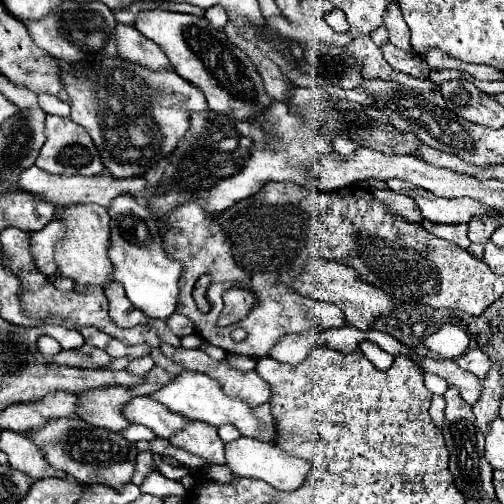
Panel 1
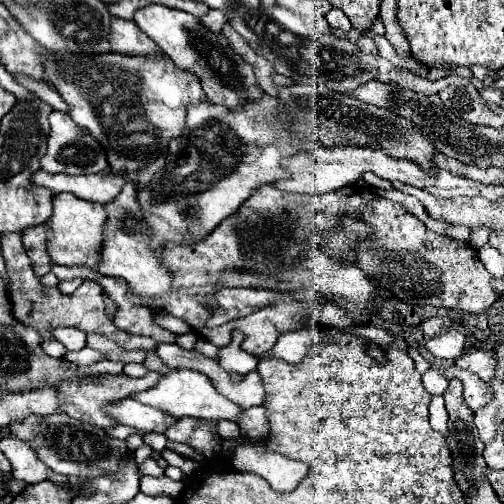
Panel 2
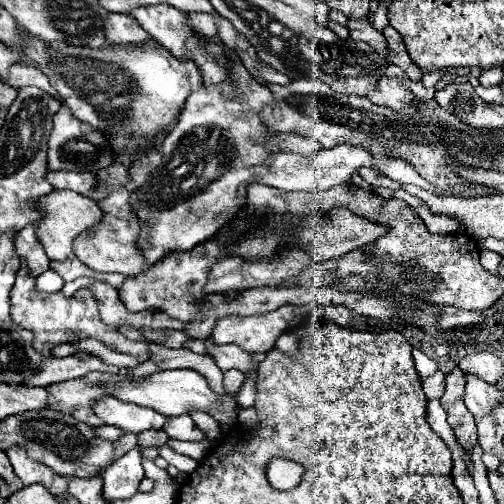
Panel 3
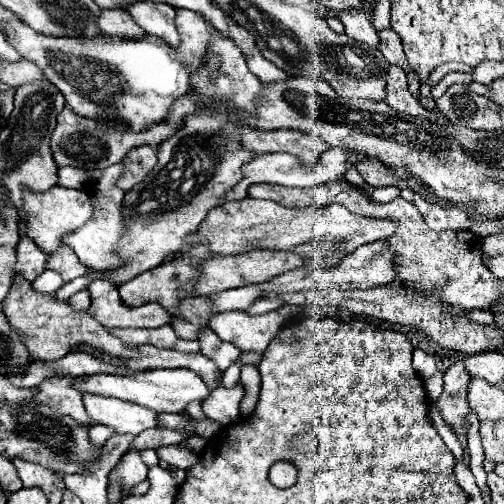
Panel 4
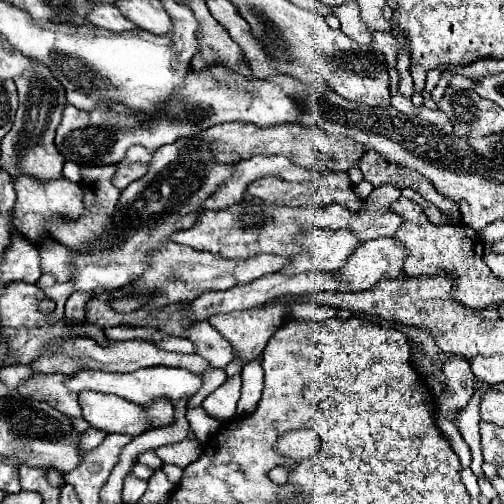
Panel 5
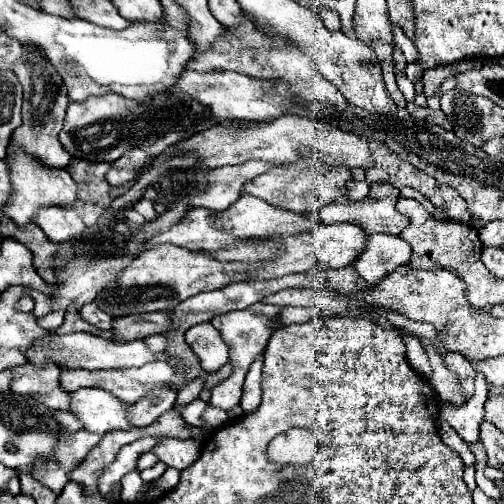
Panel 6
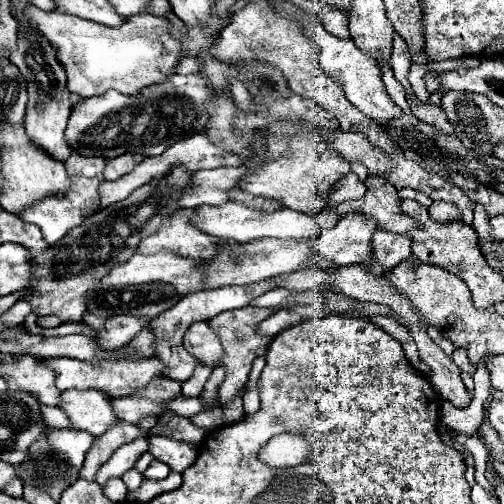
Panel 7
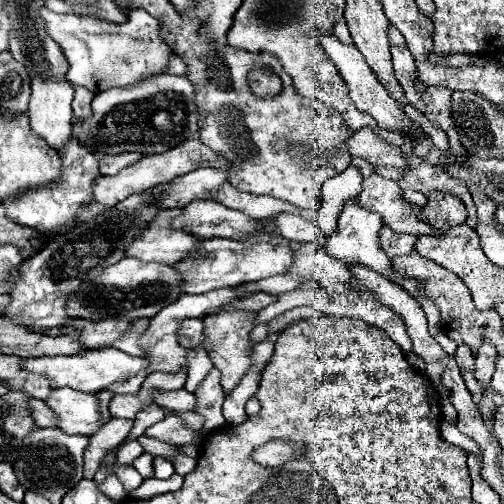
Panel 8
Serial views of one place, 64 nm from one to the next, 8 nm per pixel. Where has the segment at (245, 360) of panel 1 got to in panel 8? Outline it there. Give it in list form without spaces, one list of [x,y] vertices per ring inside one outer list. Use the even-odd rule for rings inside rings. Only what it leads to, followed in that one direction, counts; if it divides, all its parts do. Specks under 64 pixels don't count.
[[[184,320],[184,322],[180,324],[178,336],[180,336],[180,346],[184,346],[184,348],[188,348],[188,350],[202,348],[202,350],[210,352],[210,348],[204,344],[206,334],[204,334],[204,324],[202,324],[202,320]]]

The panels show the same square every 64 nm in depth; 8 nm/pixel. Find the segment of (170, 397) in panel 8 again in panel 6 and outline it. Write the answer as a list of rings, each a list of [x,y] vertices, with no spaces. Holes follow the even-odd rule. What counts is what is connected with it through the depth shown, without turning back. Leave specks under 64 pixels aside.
[[[194,400],[194,402],[186,404],[186,406],[180,410],[180,414],[182,414],[182,418],[186,420],[188,426],[194,426],[194,428],[200,428],[200,430],[208,432],[208,428],[204,426],[204,418],[202,418],[204,410],[206,410],[206,402],[204,402],[204,400]]]

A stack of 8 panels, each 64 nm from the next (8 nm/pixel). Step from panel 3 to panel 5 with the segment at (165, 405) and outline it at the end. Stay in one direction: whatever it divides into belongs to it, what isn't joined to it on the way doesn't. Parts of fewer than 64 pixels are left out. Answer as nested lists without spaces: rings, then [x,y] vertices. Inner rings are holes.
[[[168,366],[142,368],[142,370],[134,370],[130,374],[110,374],[110,372],[102,372],[102,370],[80,370],[72,378],[68,378],[66,384],[74,392],[92,390],[92,392],[102,392],[102,394],[116,394],[116,396],[120,396],[128,402],[140,404],[140,406],[148,406],[158,398],[170,398],[170,402],[176,404],[180,398],[192,398],[202,388],[200,376],[196,376],[192,372],[184,372],[184,368],[168,368]]]

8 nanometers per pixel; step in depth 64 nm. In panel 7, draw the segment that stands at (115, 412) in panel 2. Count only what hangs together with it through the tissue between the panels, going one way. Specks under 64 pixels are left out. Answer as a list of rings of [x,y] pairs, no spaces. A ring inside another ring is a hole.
[[[66,390],[62,392],[60,408],[70,416],[74,430],[84,430],[92,436],[104,434],[118,422],[112,398],[96,390]]]

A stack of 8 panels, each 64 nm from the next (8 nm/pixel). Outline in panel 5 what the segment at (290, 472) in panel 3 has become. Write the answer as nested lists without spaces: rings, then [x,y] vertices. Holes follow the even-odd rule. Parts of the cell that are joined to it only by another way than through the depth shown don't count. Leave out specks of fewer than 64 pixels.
[[[276,466],[274,470],[270,470],[270,480],[280,486],[288,484],[288,478],[290,478],[290,470],[286,466]]]

